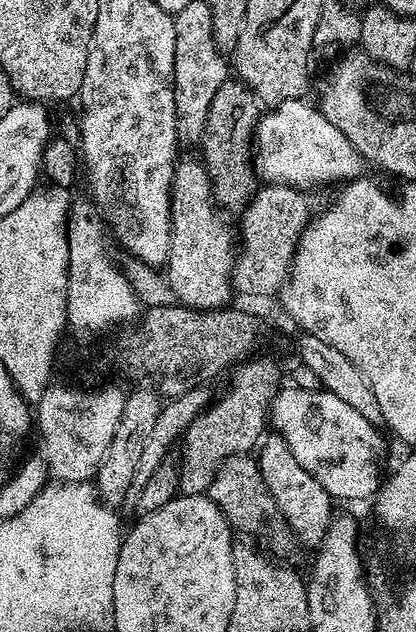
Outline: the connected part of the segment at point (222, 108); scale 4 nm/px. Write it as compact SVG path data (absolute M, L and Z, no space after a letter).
M231 76L221 84L211 99L211 112L207 114L207 128L199 143L199 157L205 164L218 199L248 203L259 186L255 173L255 135L263 106L254 92L241 79Z

